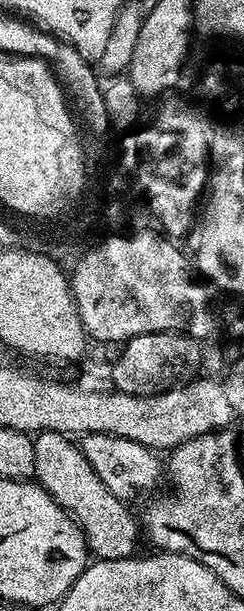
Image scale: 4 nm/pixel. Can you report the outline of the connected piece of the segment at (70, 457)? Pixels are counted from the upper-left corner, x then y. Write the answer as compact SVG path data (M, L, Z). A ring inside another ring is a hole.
M55 431L38 433L33 437L35 447L35 471L33 477L38 485L42 485L69 512L73 522L80 527L89 544L89 552L94 558L102 561L114 561L134 556L137 549L137 533L139 537L139 521L126 502L119 500L107 487L103 487L103 479L95 475L95 467L87 463L80 444L72 436Z

